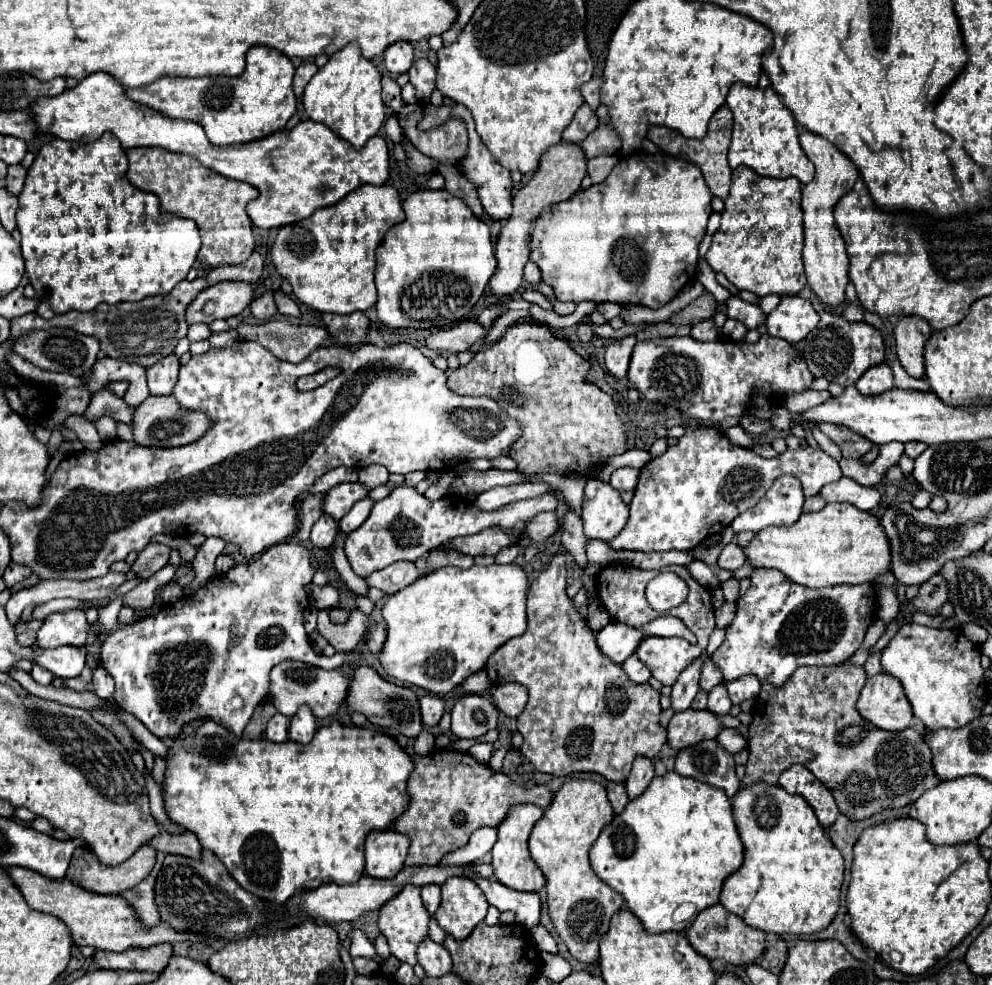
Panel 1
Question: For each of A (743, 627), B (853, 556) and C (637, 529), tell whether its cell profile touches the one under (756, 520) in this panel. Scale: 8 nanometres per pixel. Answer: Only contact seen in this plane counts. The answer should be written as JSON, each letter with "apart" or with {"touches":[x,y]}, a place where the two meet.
{"A":"apart","B":{"touches":[779,526]},"C":{"touches":[768,490]}}

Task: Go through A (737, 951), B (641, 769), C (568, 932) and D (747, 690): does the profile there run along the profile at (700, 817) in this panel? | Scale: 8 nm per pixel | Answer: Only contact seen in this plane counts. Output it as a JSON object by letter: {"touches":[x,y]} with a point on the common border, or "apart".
{"A":{"touches":[698,913]},"B":{"touches":[644,790]},"C":{"touches":[594,870]},"D":"apart"}

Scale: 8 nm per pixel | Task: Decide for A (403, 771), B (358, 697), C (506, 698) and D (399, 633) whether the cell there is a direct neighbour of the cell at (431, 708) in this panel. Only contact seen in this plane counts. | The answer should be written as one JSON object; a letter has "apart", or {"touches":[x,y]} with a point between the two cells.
{"A":"apart","B":{"touches":[419,710]},"C":"apart","D":{"touches":[433,693]}}

